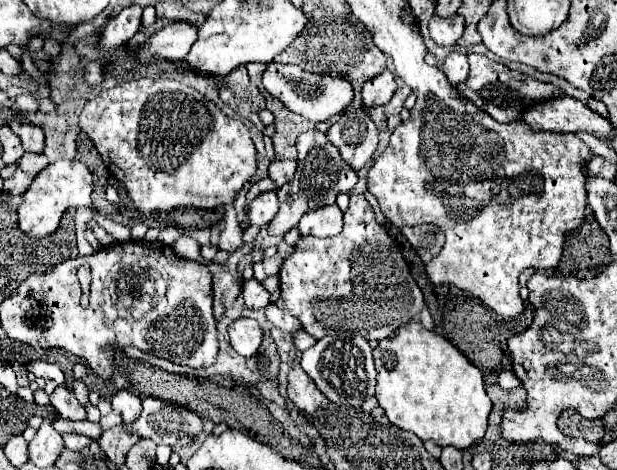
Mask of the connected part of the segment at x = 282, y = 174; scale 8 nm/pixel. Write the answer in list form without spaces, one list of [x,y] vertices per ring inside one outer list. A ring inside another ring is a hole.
[[[277,160],[277,162],[271,162],[269,178],[277,184],[277,188],[281,188],[295,174],[295,166],[297,166],[295,160]]]

